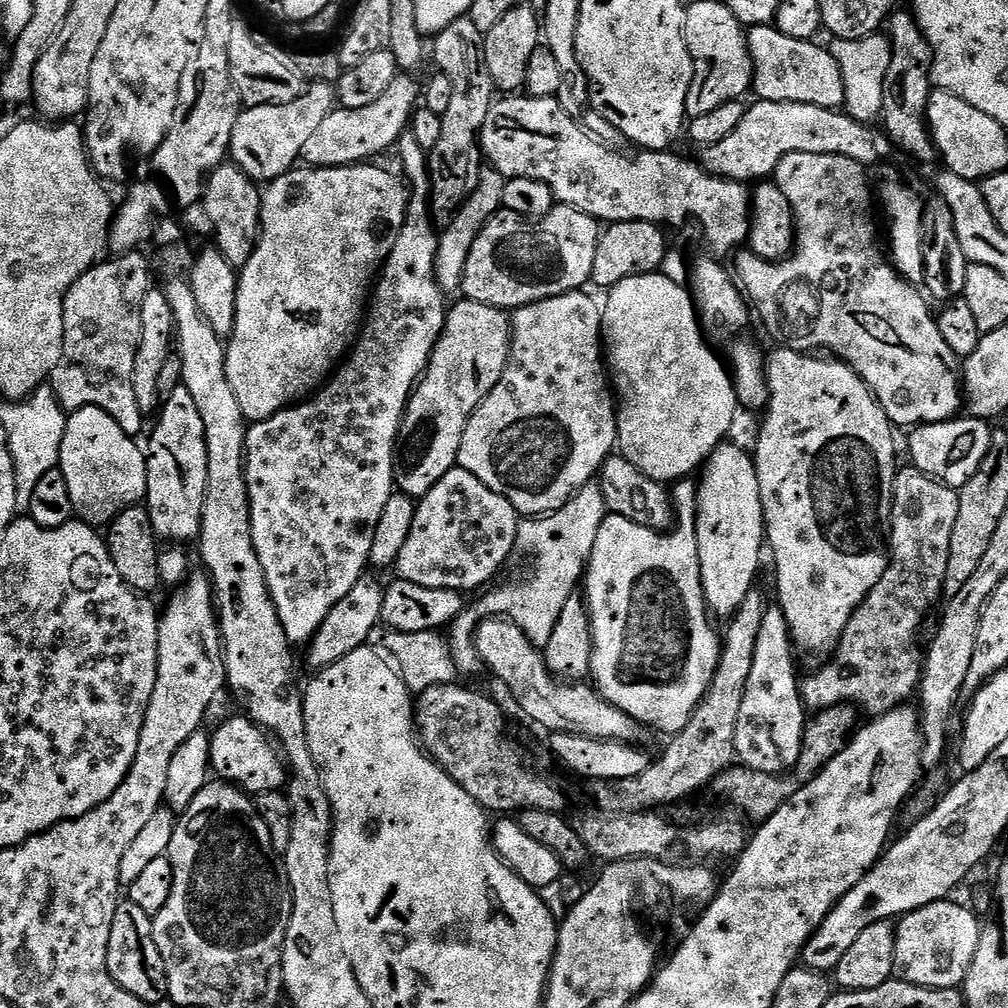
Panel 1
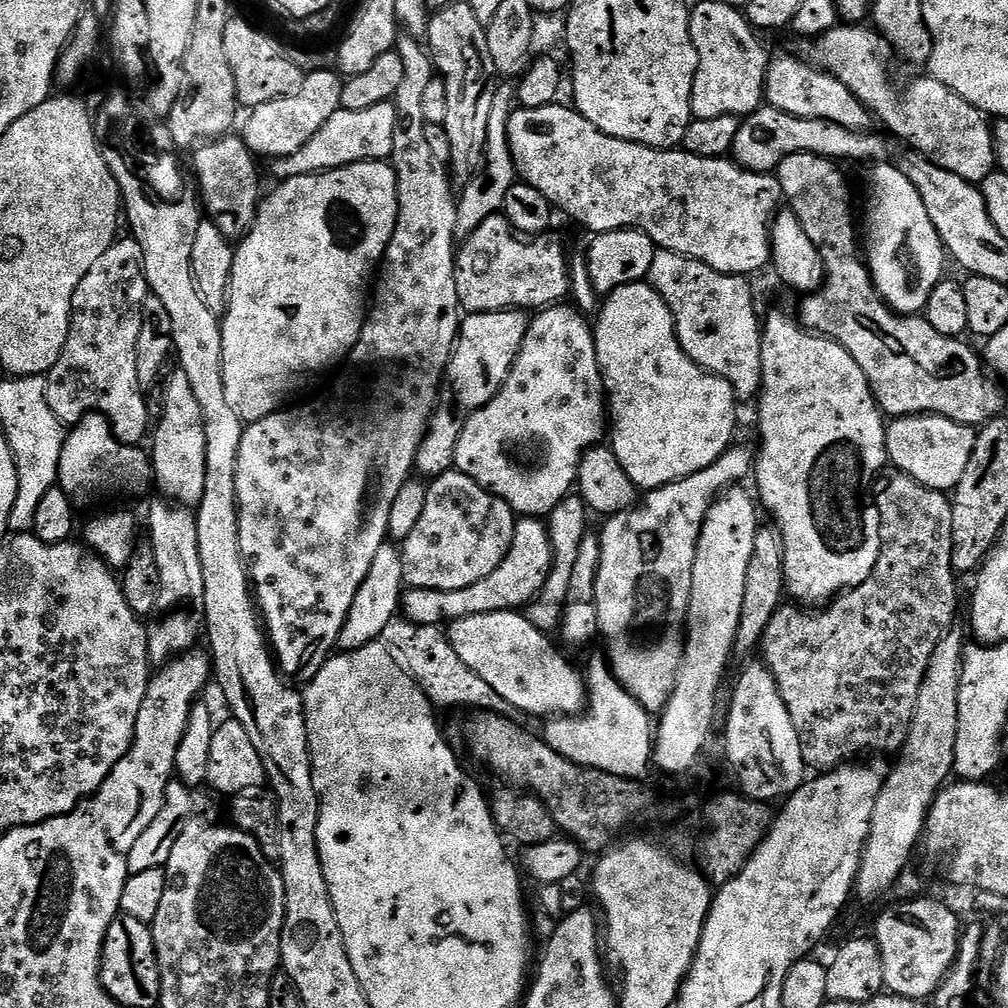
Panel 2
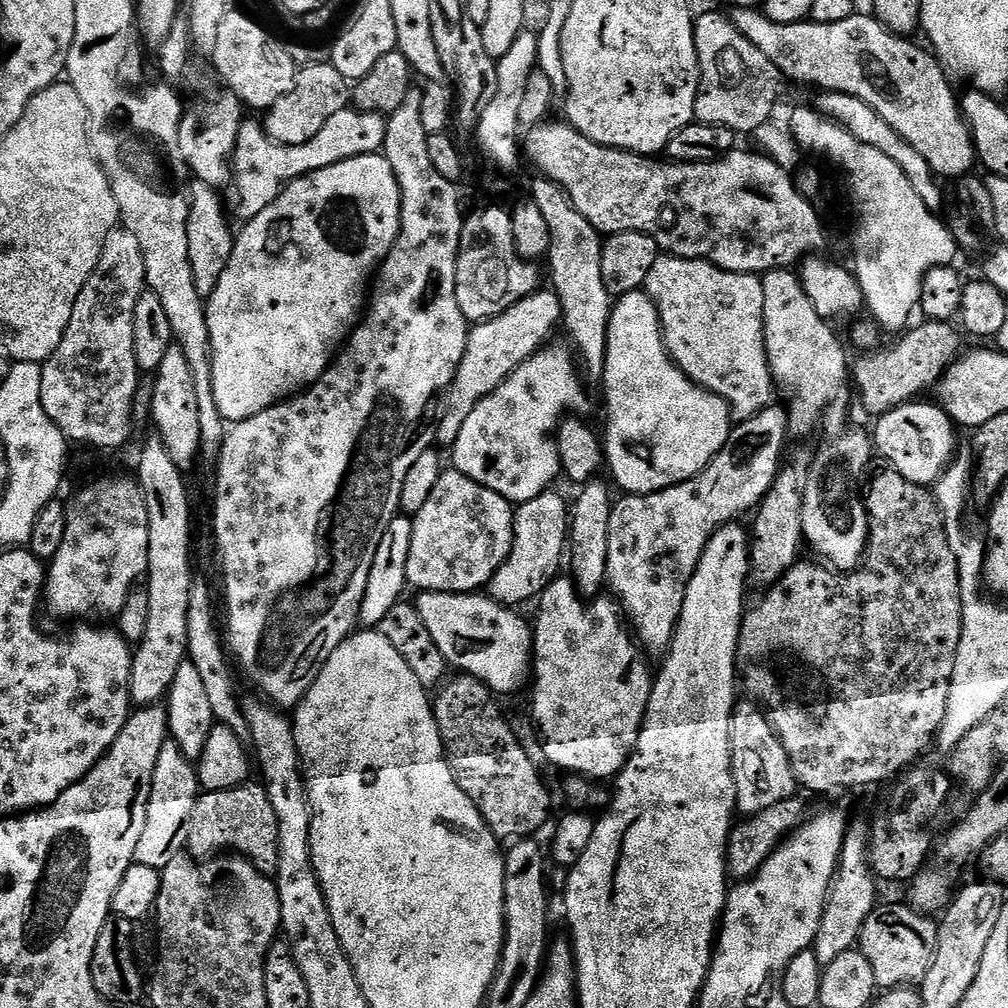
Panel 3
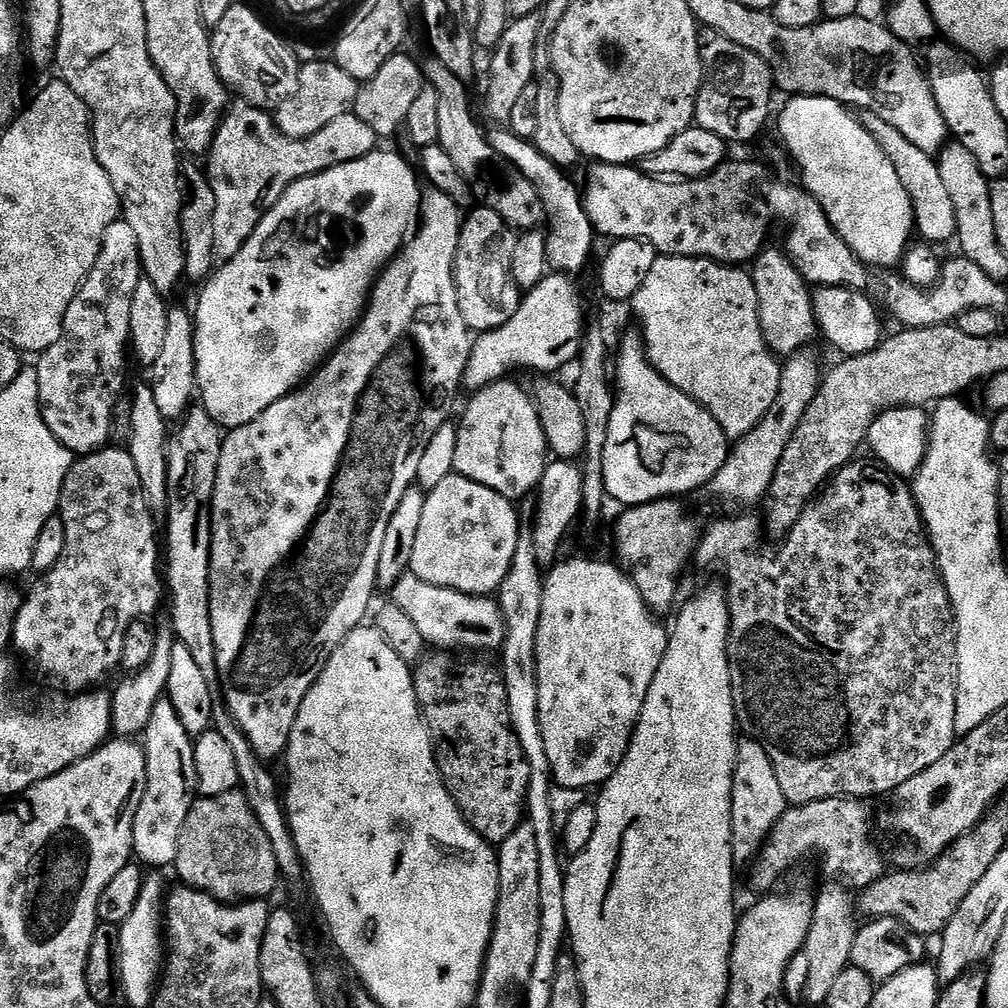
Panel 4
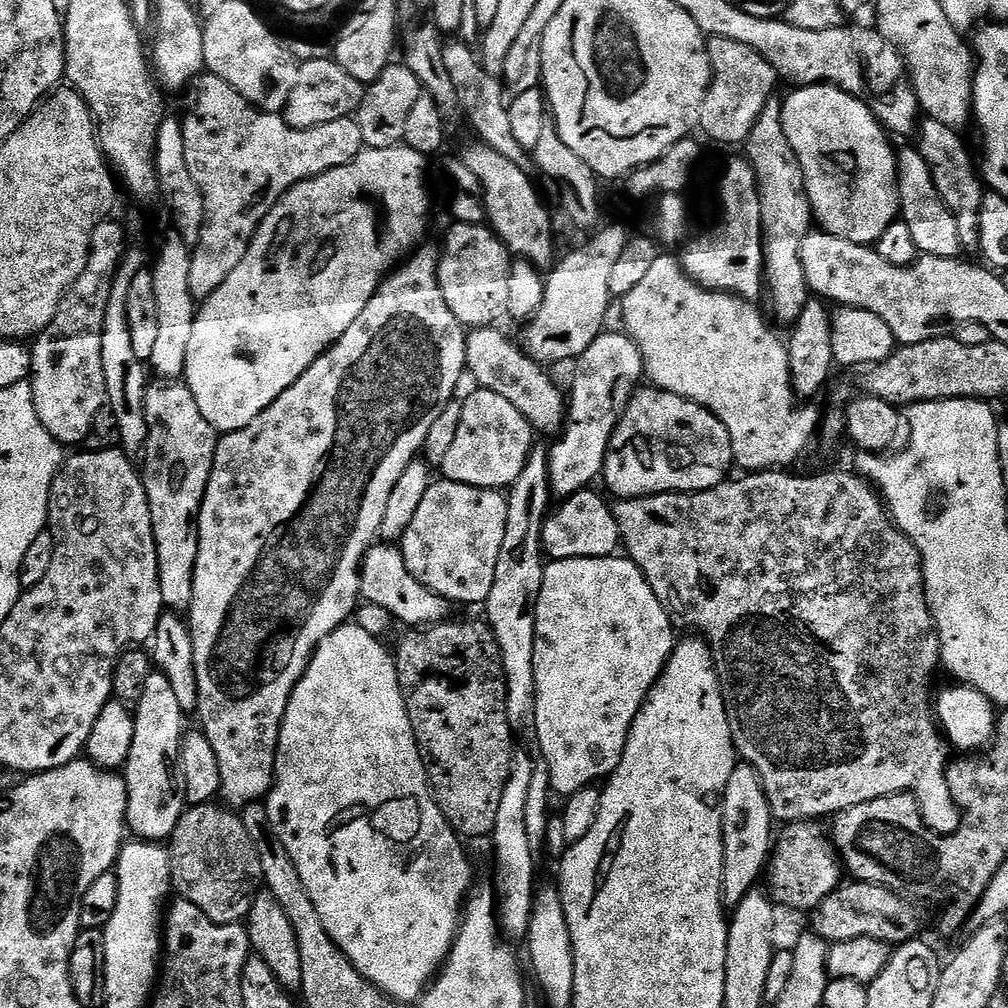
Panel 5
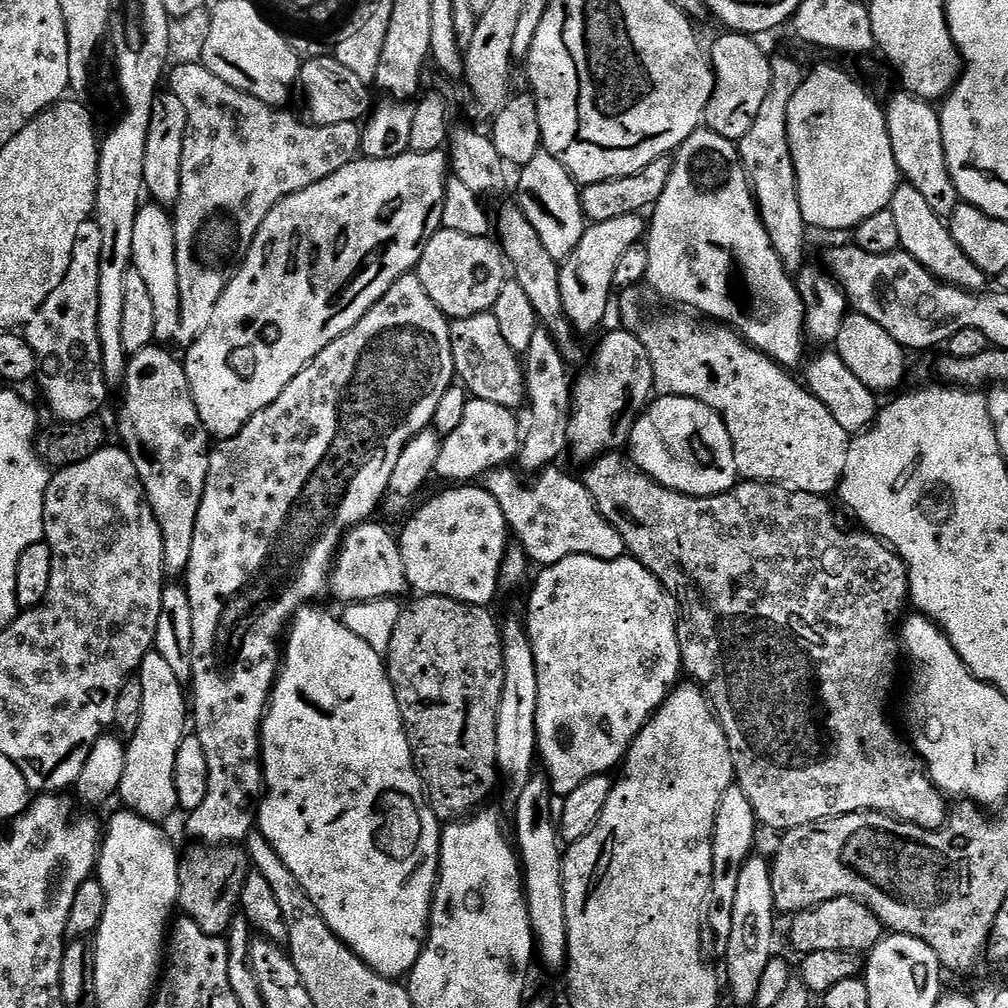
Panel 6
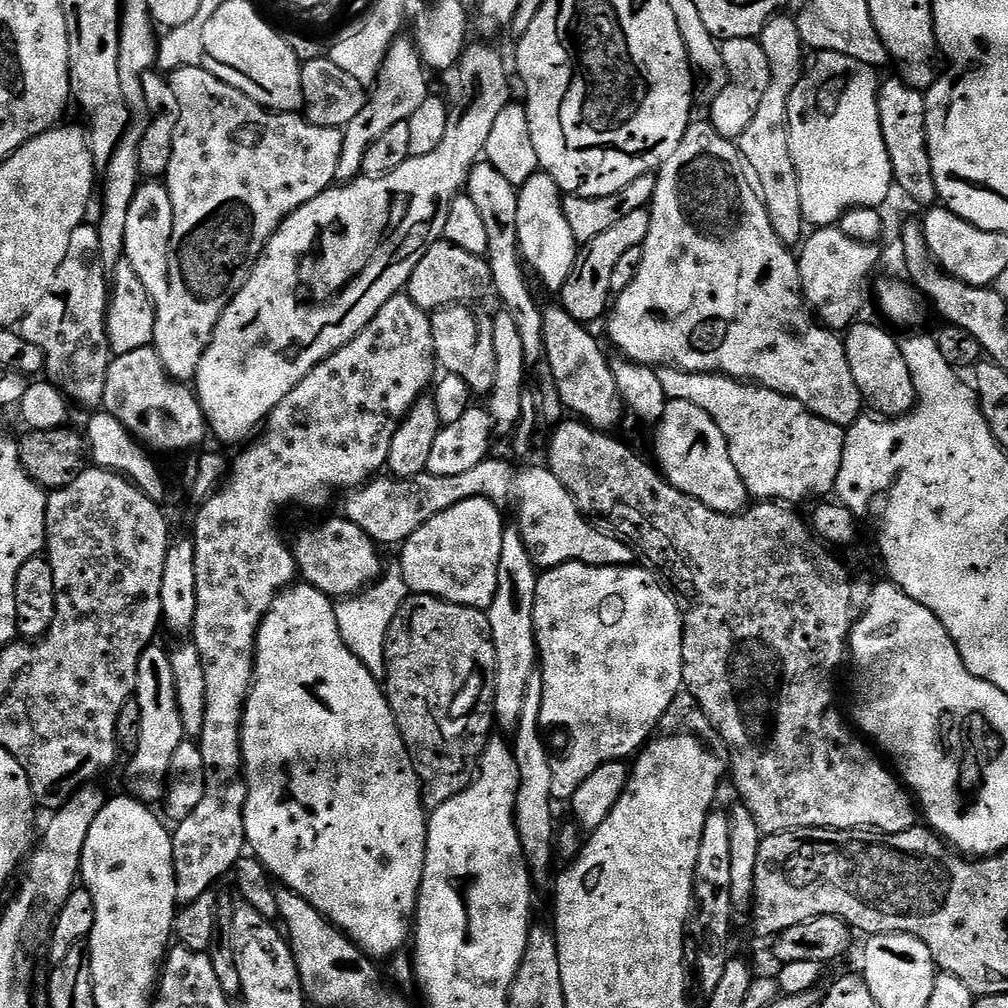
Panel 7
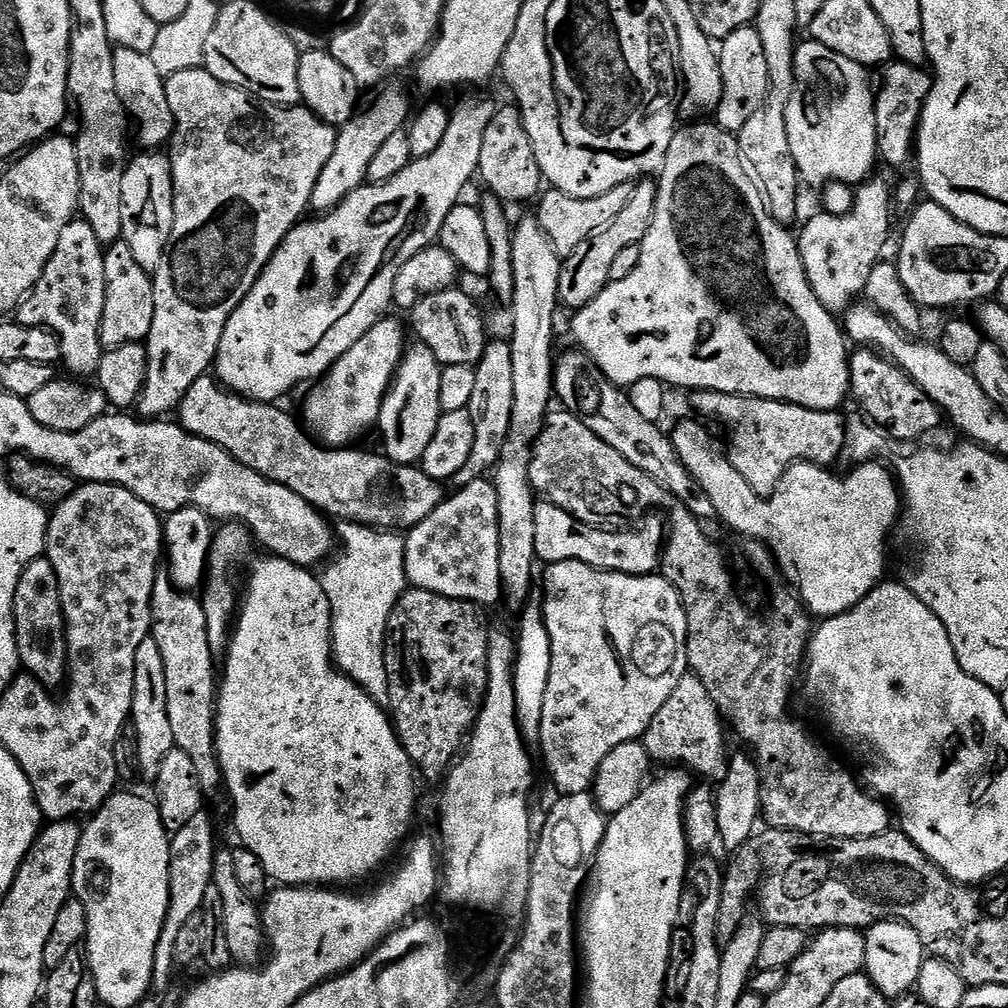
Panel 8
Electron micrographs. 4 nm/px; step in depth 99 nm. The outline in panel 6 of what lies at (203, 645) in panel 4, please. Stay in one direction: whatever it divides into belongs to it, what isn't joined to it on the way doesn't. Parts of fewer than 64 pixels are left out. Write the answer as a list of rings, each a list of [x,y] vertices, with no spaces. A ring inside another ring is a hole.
[[[153,346],[131,353],[128,361],[128,369],[124,375],[124,383],[122,385],[124,397],[120,400],[120,436],[124,439],[124,441],[122,441],[124,451],[130,454],[130,458],[134,462],[134,470],[138,470],[138,478],[144,487],[148,504],[154,510],[154,518],[158,518],[158,530],[162,530],[162,562],[164,563],[164,571],[169,577],[180,578],[183,577],[188,570],[190,550],[194,546],[194,522],[198,522],[198,506],[202,506],[202,494],[206,490],[210,437],[206,426],[202,426],[202,418],[198,418],[198,406],[194,406],[194,394],[190,390],[190,382],[186,378],[186,370],[184,369],[183,363],[181,363],[177,357],[175,360],[164,348],[167,347]]]

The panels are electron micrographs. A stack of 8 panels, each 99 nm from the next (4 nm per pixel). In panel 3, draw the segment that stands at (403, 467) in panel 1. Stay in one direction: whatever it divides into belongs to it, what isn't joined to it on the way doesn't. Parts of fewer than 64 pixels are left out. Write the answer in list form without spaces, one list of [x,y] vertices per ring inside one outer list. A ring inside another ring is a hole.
[[[537,290],[502,314],[479,321],[469,331],[466,354],[462,354],[462,362],[446,393],[440,427],[436,429],[436,444],[441,449],[451,449],[452,443],[458,438],[458,430],[462,430],[462,422],[474,414],[474,406],[490,395],[515,368],[522,366],[522,362],[545,347],[553,339],[552,331],[556,327],[559,329],[561,324],[560,303],[551,290]]]

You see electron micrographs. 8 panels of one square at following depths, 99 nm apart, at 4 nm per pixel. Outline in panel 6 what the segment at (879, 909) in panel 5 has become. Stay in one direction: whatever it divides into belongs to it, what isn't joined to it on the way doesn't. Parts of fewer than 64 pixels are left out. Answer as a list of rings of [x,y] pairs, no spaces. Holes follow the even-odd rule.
[[[835,896],[818,906],[797,912],[791,917],[788,940],[799,954],[818,950],[842,950],[853,954],[867,954],[886,935],[884,924],[862,902],[845,896]],[[861,952],[861,953],[860,953]]]

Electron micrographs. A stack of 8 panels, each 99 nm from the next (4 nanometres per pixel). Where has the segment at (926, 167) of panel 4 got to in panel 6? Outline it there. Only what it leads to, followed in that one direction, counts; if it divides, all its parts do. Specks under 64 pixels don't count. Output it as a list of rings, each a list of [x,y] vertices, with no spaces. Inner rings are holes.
[[[901,183],[896,189],[890,209],[898,228],[899,247],[910,253],[930,275],[966,292],[983,293],[989,287],[990,277],[982,270],[978,270],[978,266],[974,266],[970,258],[966,258],[958,242],[954,242],[951,227],[945,223],[940,214],[931,209],[929,202],[922,198],[922,194],[912,184]]]

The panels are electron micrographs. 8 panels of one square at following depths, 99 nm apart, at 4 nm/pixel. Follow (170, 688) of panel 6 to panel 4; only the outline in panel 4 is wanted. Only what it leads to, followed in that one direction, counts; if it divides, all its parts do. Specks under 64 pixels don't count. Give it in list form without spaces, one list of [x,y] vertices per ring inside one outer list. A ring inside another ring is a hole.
[[[167,698],[159,700],[142,733],[146,790],[134,814],[132,839],[132,851],[141,865],[153,864],[156,868],[164,868],[167,864],[169,867],[176,863],[182,822],[186,822],[186,814],[190,814],[190,806],[197,795],[193,743],[193,737],[189,736],[182,722],[178,722],[172,703]]]

